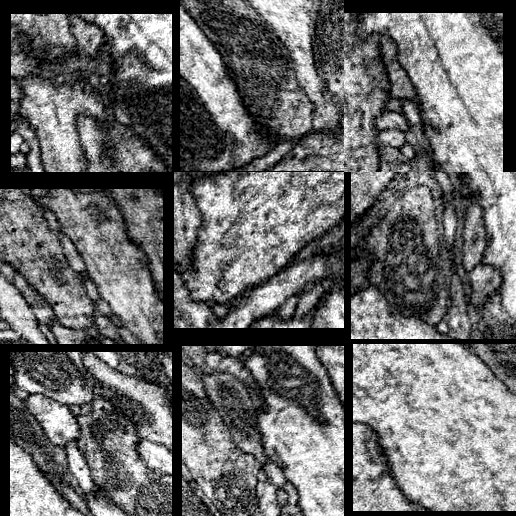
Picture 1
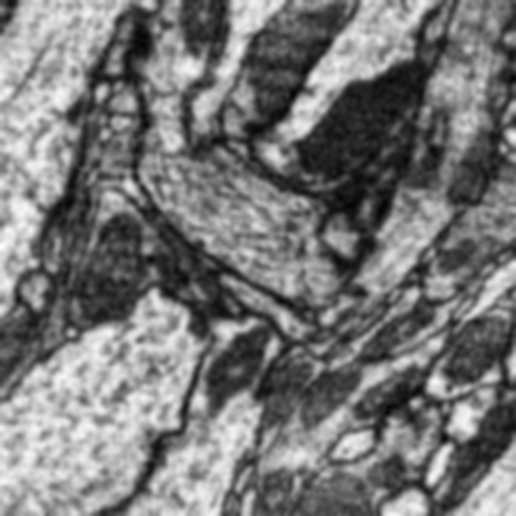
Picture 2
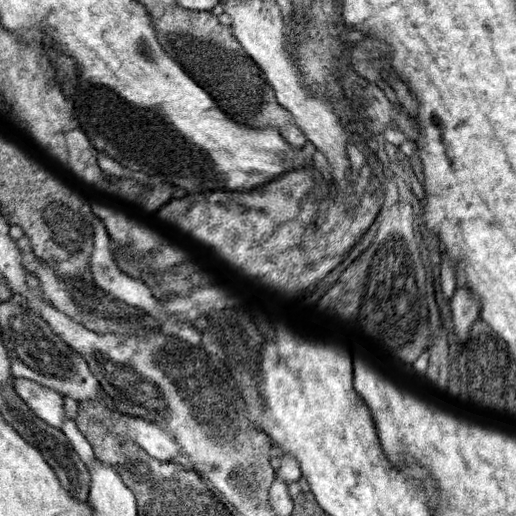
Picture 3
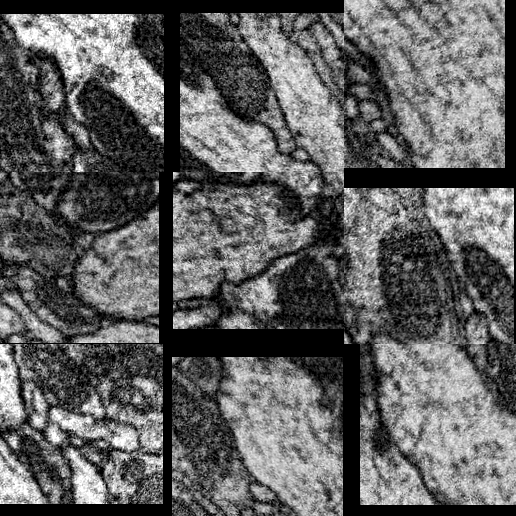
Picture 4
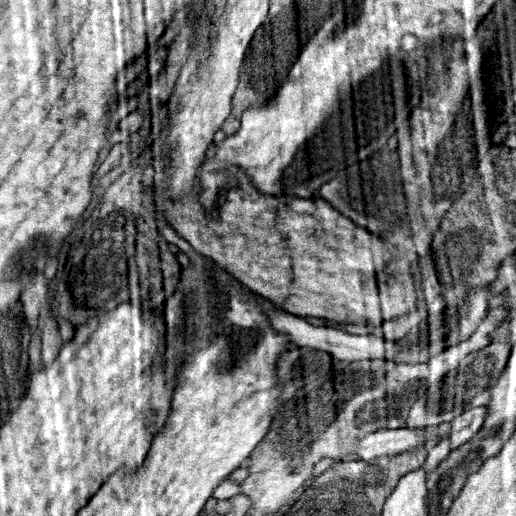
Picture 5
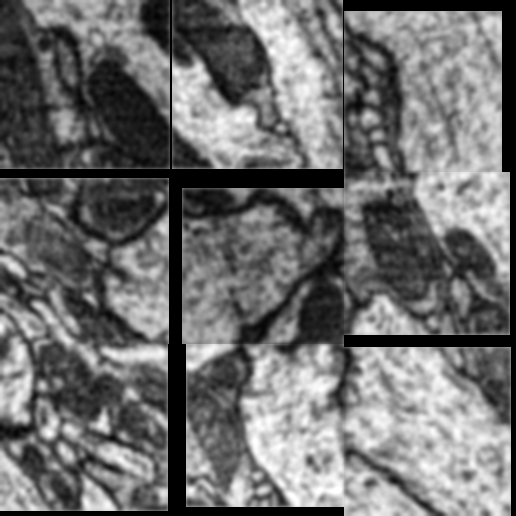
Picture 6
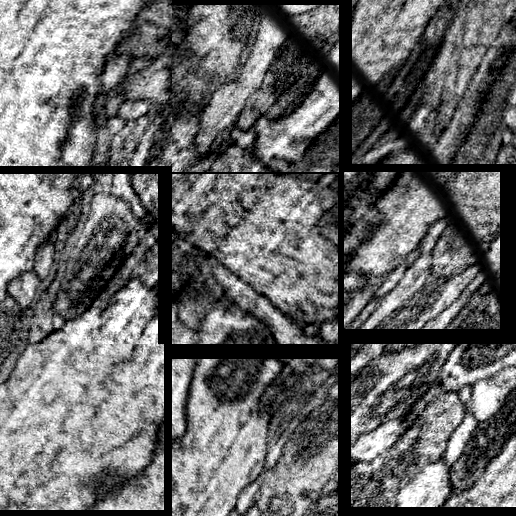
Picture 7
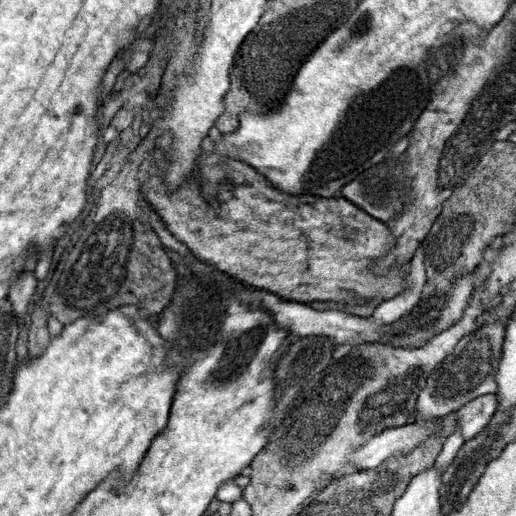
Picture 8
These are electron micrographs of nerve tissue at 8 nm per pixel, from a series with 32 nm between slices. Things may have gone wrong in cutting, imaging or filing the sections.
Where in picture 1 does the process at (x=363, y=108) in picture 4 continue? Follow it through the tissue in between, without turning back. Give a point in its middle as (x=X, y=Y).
(x=394, y=138)

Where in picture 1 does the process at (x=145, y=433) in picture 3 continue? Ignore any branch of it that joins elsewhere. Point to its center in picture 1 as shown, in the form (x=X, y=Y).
(x=156, y=457)

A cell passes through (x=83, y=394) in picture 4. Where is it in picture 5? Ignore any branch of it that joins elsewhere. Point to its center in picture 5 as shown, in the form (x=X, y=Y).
(x=467, y=387)

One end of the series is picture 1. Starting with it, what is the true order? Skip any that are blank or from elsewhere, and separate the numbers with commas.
1, 2, 7, 3, 8, 5, 6, 4

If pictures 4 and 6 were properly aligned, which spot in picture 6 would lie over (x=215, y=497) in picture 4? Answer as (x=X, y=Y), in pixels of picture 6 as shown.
(x=229, y=497)

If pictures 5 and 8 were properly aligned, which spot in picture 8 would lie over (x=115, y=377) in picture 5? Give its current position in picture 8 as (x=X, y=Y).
(x=109, y=380)

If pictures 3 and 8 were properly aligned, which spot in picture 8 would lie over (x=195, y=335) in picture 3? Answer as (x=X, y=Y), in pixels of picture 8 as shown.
(x=336, y=351)

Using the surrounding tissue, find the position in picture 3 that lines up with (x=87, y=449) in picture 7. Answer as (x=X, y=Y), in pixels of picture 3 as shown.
(x=434, y=447)

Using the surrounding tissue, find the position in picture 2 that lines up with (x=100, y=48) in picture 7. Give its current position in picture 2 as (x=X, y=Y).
(x=95, y=66)

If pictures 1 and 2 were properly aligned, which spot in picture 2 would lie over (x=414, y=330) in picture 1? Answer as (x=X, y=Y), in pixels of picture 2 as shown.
(x=103, y=331)

